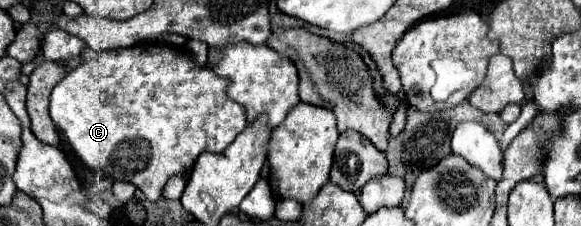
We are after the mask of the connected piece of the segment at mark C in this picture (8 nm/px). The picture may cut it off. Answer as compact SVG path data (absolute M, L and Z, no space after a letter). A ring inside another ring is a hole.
M142 43L128 49L98 53L86 47L82 57L82 65L72 69L64 81L52 89L52 121L86 165L110 173L116 181L134 183L154 203L162 199L162 189L172 175L190 171L204 151L224 151L248 125L244 107L224 95L228 81L214 75L208 67L196 67L184 49L180 51L166 43Z

